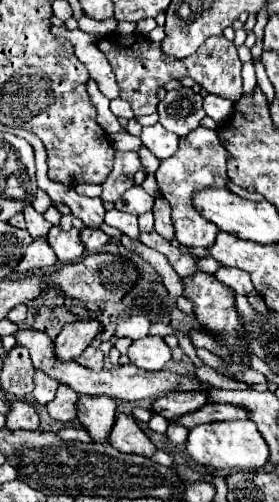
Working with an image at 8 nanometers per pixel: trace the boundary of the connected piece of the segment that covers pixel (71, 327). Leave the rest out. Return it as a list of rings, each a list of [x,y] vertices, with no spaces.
[[[82,320],[66,324],[54,340],[54,356],[58,362],[76,360],[96,338],[100,324],[96,320]]]

